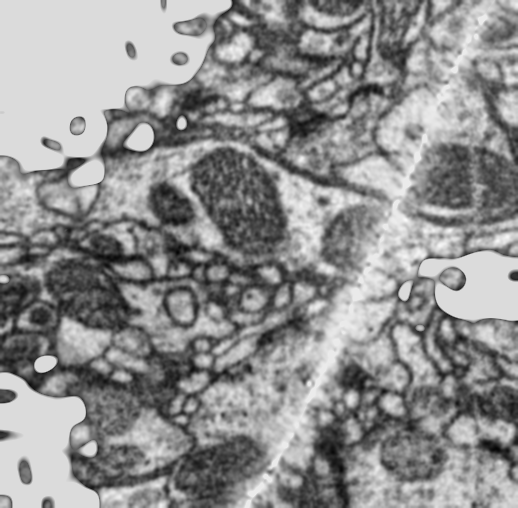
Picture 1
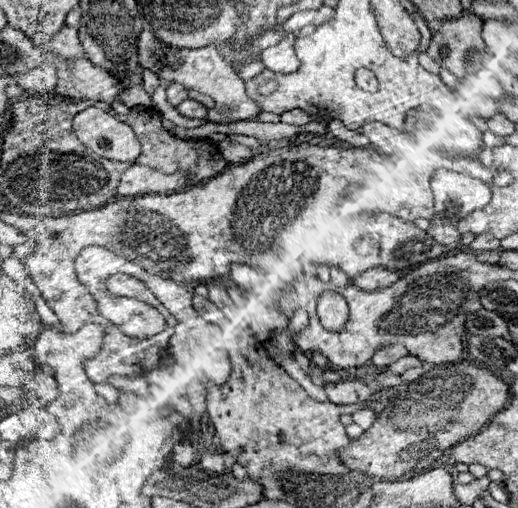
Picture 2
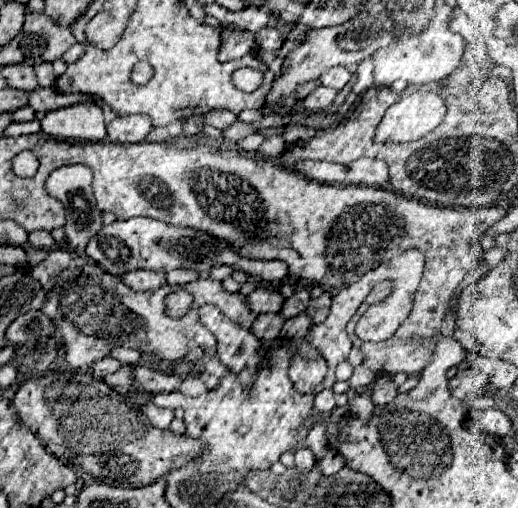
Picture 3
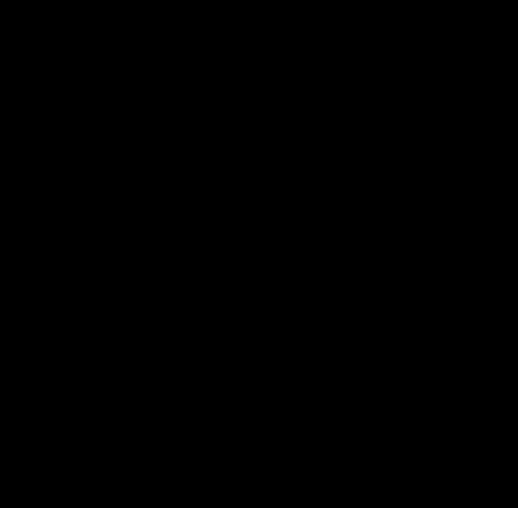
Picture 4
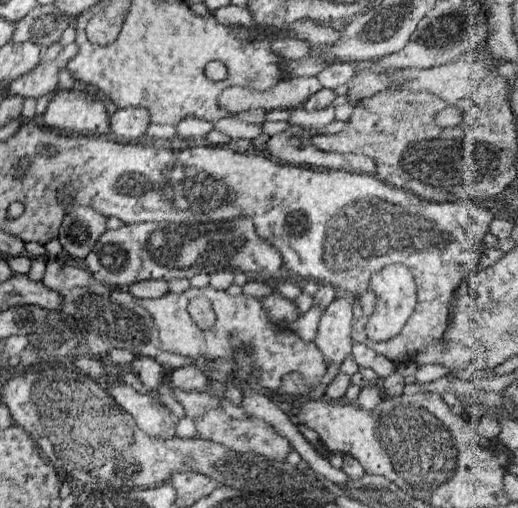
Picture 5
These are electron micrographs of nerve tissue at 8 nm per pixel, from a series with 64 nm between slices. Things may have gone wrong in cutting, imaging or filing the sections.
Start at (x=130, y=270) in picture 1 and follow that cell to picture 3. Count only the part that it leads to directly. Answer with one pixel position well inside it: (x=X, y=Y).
(x=142, y=280)

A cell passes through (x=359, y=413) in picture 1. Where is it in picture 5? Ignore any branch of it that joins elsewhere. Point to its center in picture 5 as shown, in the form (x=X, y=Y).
(x=393, y=385)

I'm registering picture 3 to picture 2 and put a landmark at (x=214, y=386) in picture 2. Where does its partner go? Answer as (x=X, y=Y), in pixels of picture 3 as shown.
(x=309, y=395)

